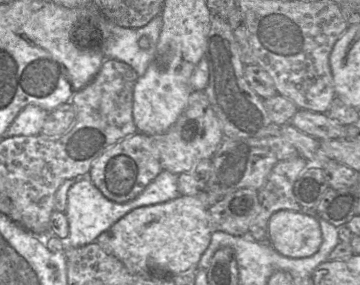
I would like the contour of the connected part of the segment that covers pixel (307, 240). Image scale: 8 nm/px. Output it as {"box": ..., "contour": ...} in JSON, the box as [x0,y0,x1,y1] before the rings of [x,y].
{"box":[268,210,322,259],"contour":[[[280,210],[269,219],[268,240],[281,255],[301,259],[319,250],[322,232],[315,218],[300,212]]]}

